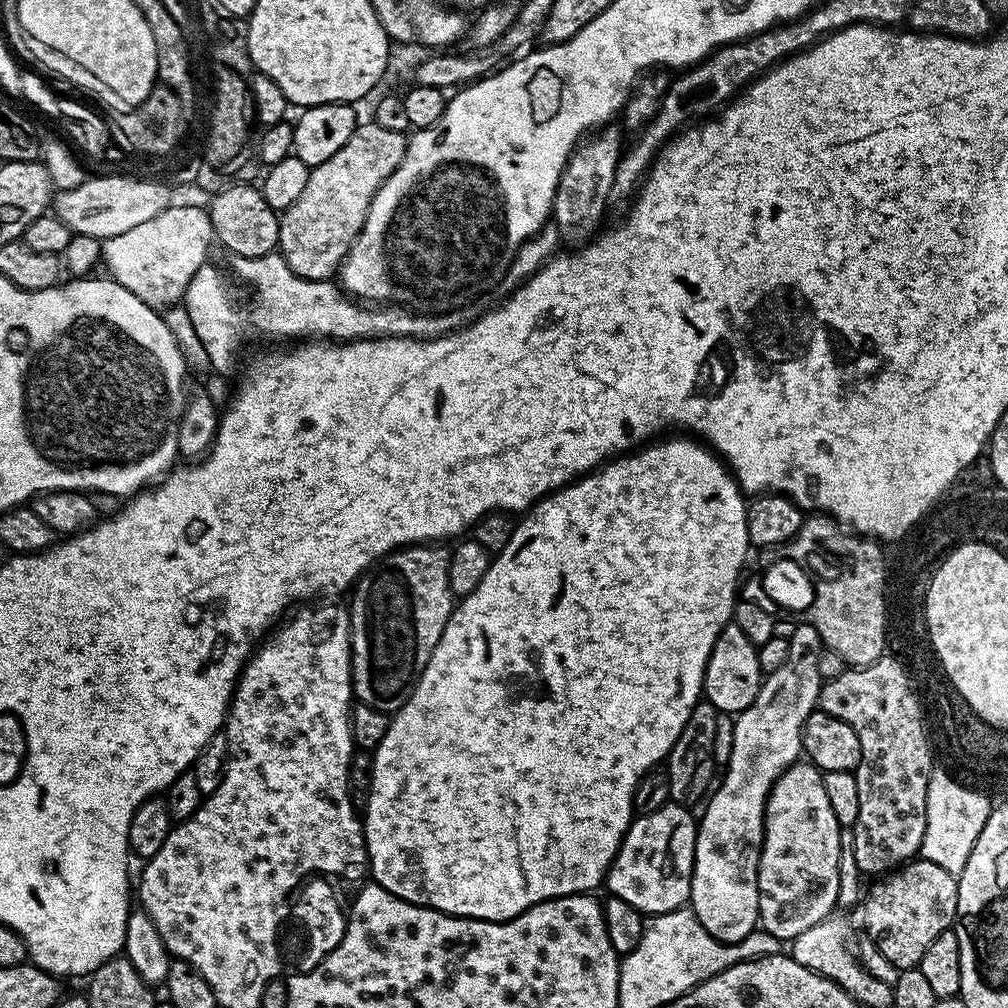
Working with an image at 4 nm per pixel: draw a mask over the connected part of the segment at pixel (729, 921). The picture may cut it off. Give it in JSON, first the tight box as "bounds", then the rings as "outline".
{"bounds":[690,622,822,944],"outline":[[[800,622],[798,623],[797,630],[794,631],[794,636],[787,642],[790,646],[790,654],[786,658],[786,662],[782,662],[782,666],[778,666],[778,670],[769,672],[763,677],[754,702],[745,712],[739,713],[739,715],[735,717],[735,724],[733,726],[733,749],[730,752],[728,763],[723,769],[723,772],[725,771],[724,777],[722,777],[721,780],[719,777],[714,791],[707,797],[706,803],[703,805],[703,808],[705,807],[704,817],[702,815],[699,817],[698,827],[696,829],[696,849],[694,850],[692,885],[690,886],[690,907],[693,914],[698,918],[698,922],[702,922],[704,929],[707,930],[715,940],[721,940],[723,944],[738,944],[747,941],[749,939],[747,936],[750,935],[752,931],[757,931],[760,923],[761,898],[760,887],[758,886],[758,866],[760,865],[760,855],[762,854],[762,846],[764,845],[764,807],[766,806],[768,795],[776,779],[778,779],[791,764],[795,764],[801,759],[802,749],[804,747],[804,723],[809,714],[817,707],[820,698],[820,686],[822,681],[818,674],[818,658],[822,651],[822,645],[818,630],[814,630],[812,624]]]}

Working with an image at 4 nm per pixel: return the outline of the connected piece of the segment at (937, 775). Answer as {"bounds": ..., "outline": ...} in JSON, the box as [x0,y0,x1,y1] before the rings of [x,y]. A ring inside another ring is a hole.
{"bounds":[919,771,993,874],"outline":[[[933,771],[926,798],[926,834],[919,855],[942,866],[943,870],[959,874],[966,866],[970,850],[974,850],[974,842],[978,842],[978,834],[982,834],[982,826],[986,826],[993,807],[993,801],[985,793],[964,788],[947,771]]]}

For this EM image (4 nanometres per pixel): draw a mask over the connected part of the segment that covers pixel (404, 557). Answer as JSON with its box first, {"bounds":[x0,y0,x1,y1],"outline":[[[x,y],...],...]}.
{"bounds":[350,542,454,714],"outline":[[[429,542],[398,548],[360,575],[351,593],[350,603],[352,691],[359,703],[395,714],[408,701],[420,681],[422,670],[426,670],[426,662],[430,662],[430,654],[434,654],[434,646],[438,646],[438,638],[442,638],[442,630],[446,630],[446,622],[452,616],[454,597],[450,590],[449,570],[449,549],[439,543]]]}

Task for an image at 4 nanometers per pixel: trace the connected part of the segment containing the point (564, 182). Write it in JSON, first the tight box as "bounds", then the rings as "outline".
{"bounds":[552,127,622,248],"outline":[[[605,127],[595,135],[597,138],[592,136],[578,144],[559,180],[553,204],[552,222],[553,225],[556,224],[558,234],[566,246],[576,248],[593,239],[601,227],[604,212],[607,213],[608,194],[622,155],[620,134],[615,128]]]}

